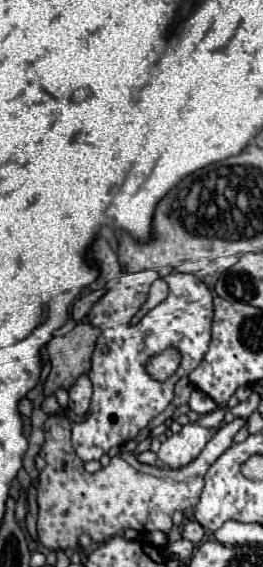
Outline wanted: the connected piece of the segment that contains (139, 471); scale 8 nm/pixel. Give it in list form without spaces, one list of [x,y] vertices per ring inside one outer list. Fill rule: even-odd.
[[[59,414],[49,416],[45,422],[45,446],[39,452],[39,456],[47,462],[47,466],[39,474],[37,488],[39,542],[49,550],[73,550],[73,546],[77,548],[79,534],[89,534],[93,542],[101,544],[127,528],[143,534],[153,530],[169,532],[173,526],[173,512],[185,512],[199,502],[203,478],[209,466],[233,444],[233,436],[243,424],[243,418],[235,418],[233,422],[219,426],[203,452],[191,464],[179,470],[139,464],[135,454],[129,452],[113,456],[109,466],[101,468],[95,474],[89,474],[85,472],[83,462],[79,460],[79,456],[75,456],[75,450],[71,446],[71,422]],[[61,460],[67,464],[65,470],[61,468]]]

